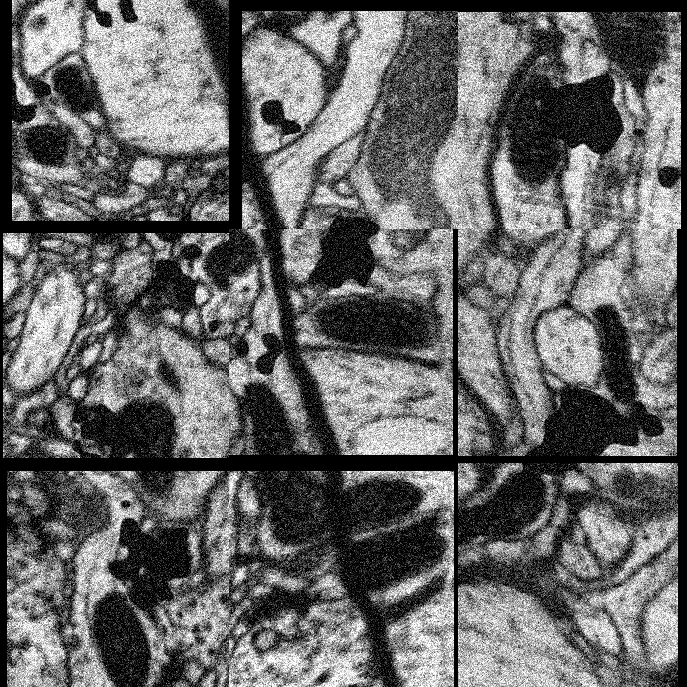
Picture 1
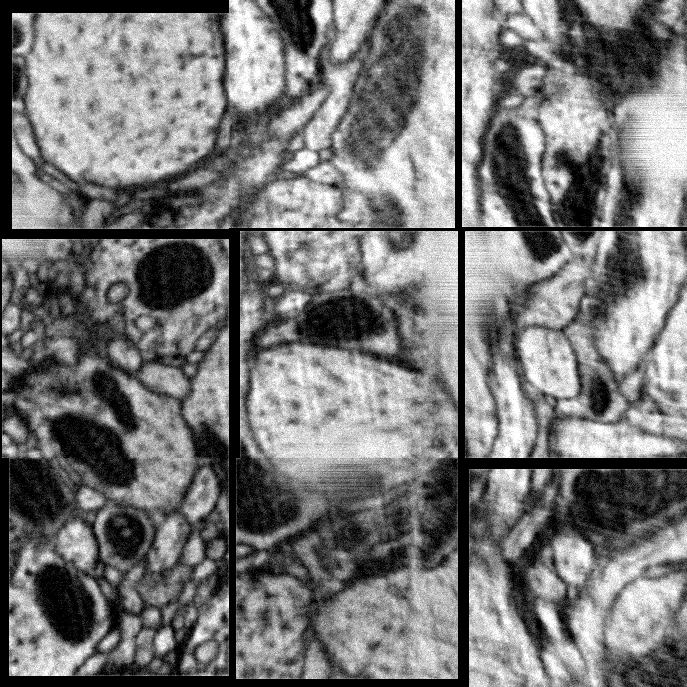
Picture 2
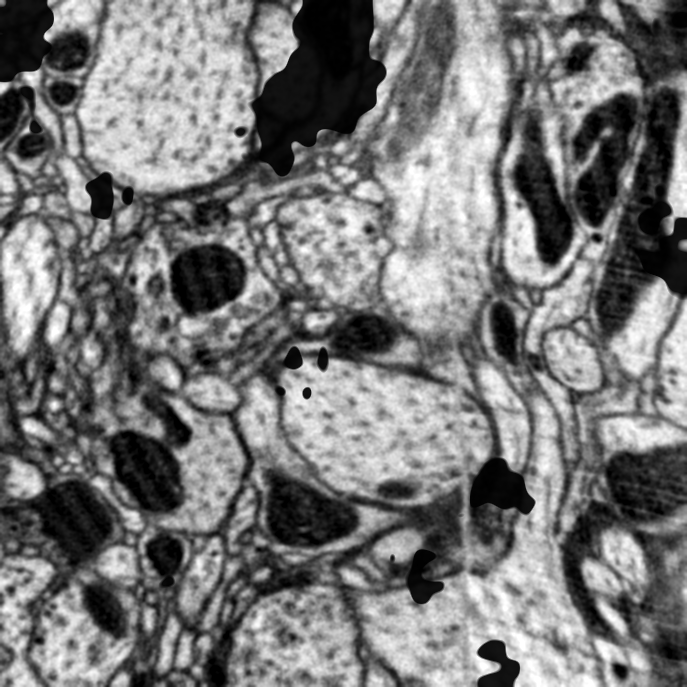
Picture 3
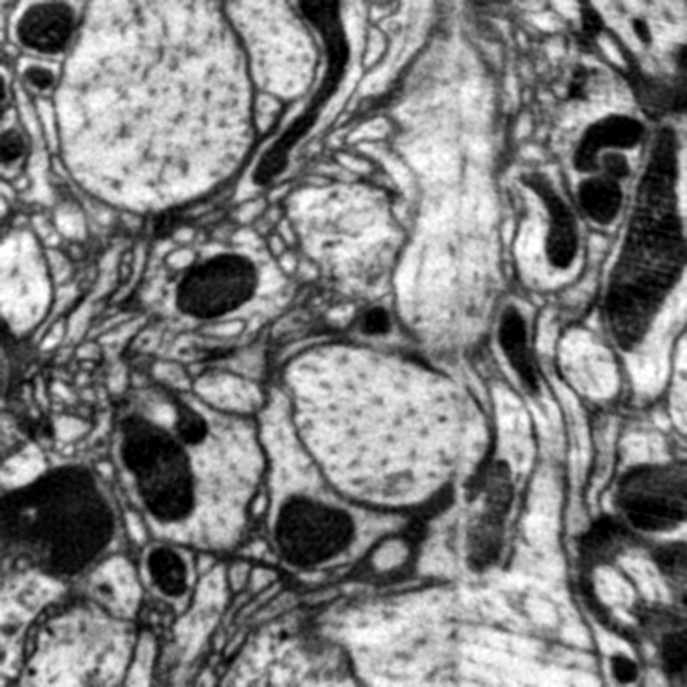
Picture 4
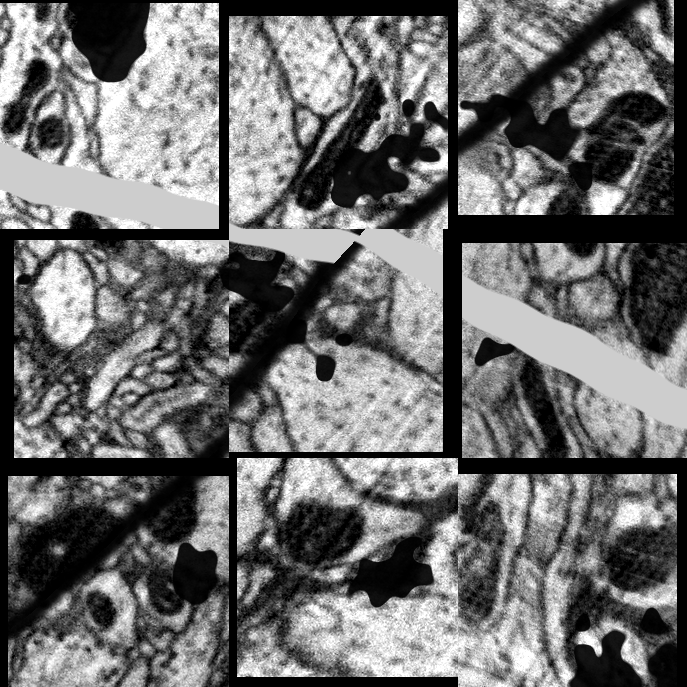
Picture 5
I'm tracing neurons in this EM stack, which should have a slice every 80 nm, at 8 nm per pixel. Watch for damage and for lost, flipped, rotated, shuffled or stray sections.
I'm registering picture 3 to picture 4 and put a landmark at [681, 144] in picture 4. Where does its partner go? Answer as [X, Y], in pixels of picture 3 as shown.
[682, 126]

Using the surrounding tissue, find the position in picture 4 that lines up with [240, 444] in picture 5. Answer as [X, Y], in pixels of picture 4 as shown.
[256, 447]

